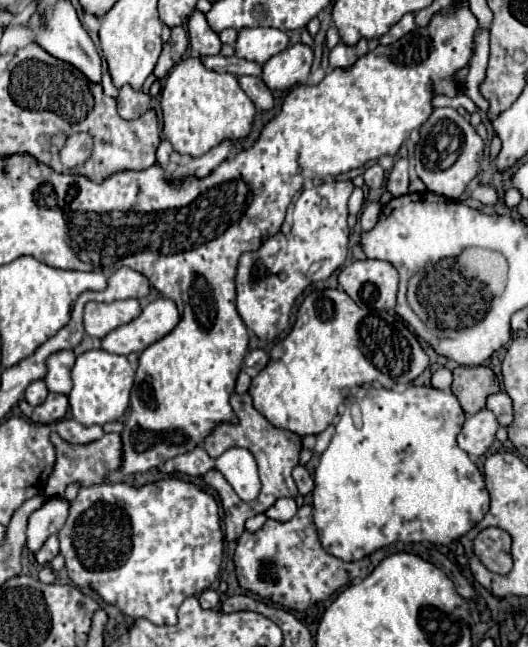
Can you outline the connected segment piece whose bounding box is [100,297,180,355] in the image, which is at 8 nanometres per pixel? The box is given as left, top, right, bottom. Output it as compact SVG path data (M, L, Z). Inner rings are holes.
M158 297L148 303L136 319L112 329L104 339L100 339L100 347L108 353L118 355L128 355L132 351L140 353L148 345L170 333L178 321L180 315L174 301Z

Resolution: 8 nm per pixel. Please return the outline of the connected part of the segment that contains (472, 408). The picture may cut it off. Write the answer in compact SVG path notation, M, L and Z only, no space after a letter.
M456 367L452 393L458 397L462 409L470 415L486 405L490 393L498 393L498 381L490 367Z

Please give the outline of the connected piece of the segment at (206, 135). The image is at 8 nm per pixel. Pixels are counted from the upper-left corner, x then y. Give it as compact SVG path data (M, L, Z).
M186 57L178 65L172 67L172 71L166 75L162 91L160 91L160 109L162 109L162 121L164 121L164 135L172 143L172 147L178 153L186 153L192 157L200 157L208 153L214 145L218 145L222 139L242 139L250 133L252 121L254 121L254 103L250 97L240 89L238 79L232 73L218 73L208 69L200 57Z

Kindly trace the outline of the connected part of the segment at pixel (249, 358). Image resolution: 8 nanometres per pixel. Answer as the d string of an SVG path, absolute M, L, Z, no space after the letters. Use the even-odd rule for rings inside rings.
M254 349L244 357L244 365L246 367L254 367L256 371L260 371L264 365L268 363L268 355L262 349Z

